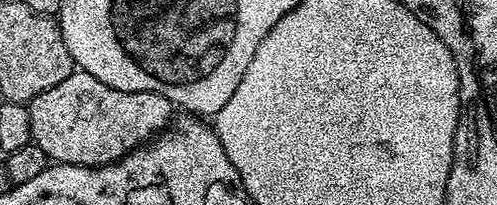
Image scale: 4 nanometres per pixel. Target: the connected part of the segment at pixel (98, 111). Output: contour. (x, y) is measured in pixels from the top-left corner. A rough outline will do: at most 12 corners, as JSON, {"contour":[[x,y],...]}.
{"contour":[[75,70],[30,101],[47,161],[115,164],[166,131],[164,94]]}

